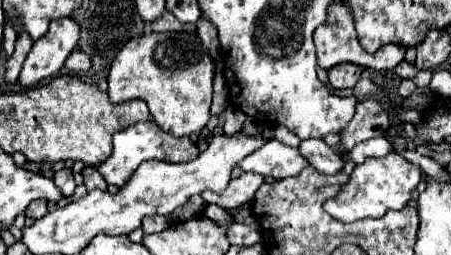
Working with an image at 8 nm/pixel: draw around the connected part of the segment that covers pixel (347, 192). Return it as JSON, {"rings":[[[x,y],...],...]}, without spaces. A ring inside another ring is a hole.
{"rings":[[[390,152],[382,158],[366,158],[350,174],[350,180],[334,198],[324,202],[324,210],[340,222],[356,222],[362,218],[382,218],[388,210],[400,210],[410,202],[410,192],[422,180],[420,166],[408,162],[402,154]]]}

